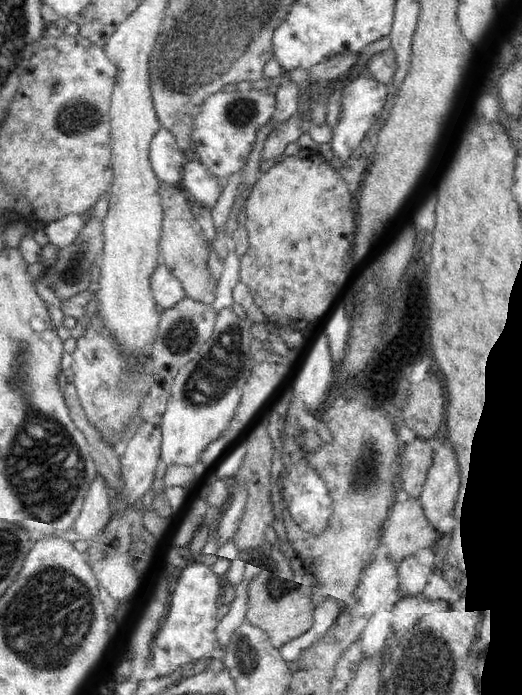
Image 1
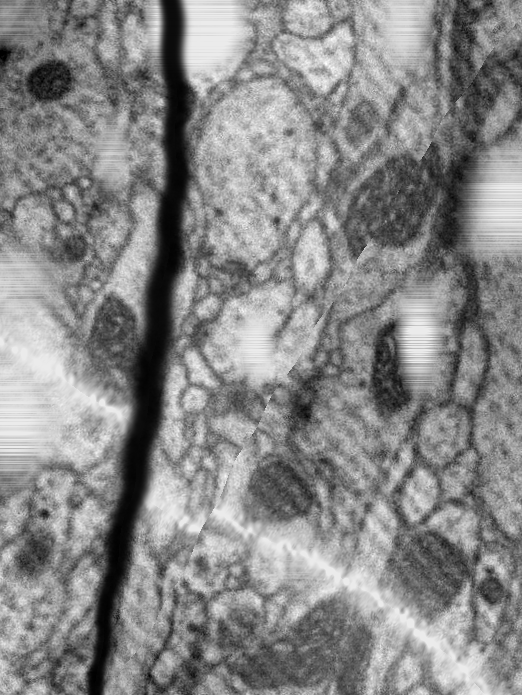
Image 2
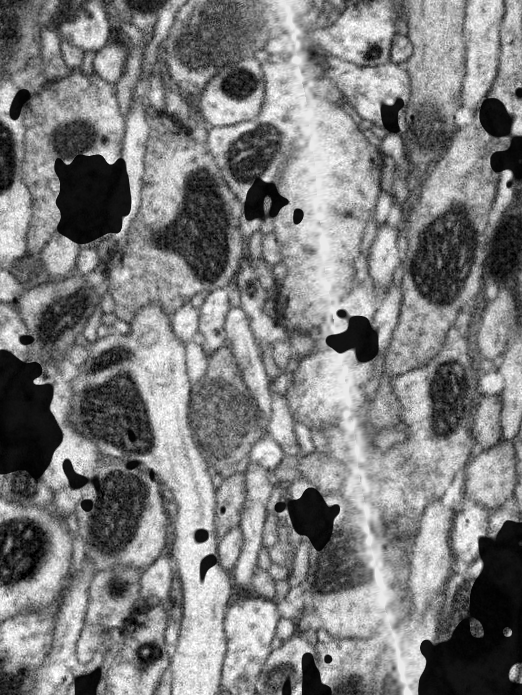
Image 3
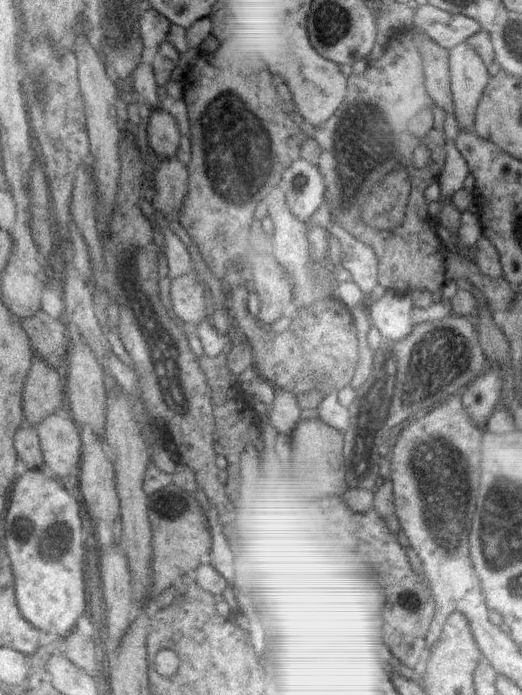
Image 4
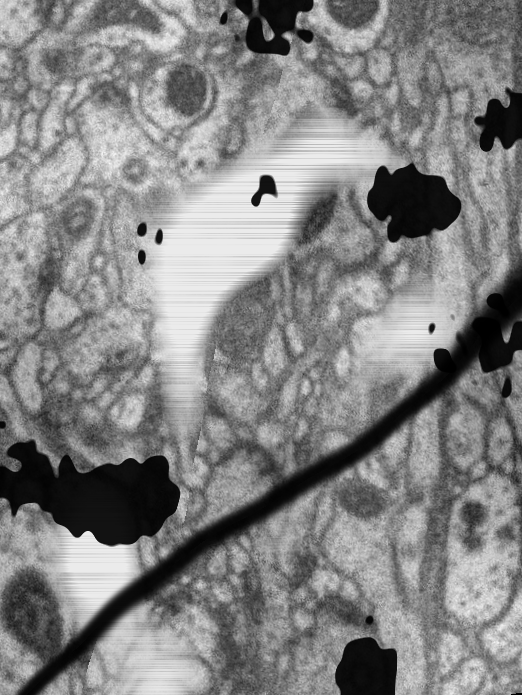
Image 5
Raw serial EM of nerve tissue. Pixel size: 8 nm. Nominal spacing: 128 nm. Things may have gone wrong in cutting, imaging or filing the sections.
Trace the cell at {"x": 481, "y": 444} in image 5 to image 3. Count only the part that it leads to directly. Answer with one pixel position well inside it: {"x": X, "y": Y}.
{"x": 469, "y": 539}

